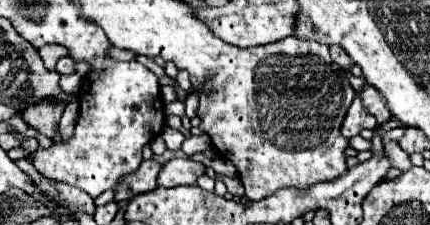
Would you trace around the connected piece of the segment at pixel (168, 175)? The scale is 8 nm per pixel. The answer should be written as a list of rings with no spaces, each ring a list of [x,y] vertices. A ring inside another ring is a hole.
[[[173,158],[163,164],[161,176],[157,178],[157,186],[173,188],[181,184],[195,184],[201,174],[205,174],[203,164],[193,162],[191,158]]]

